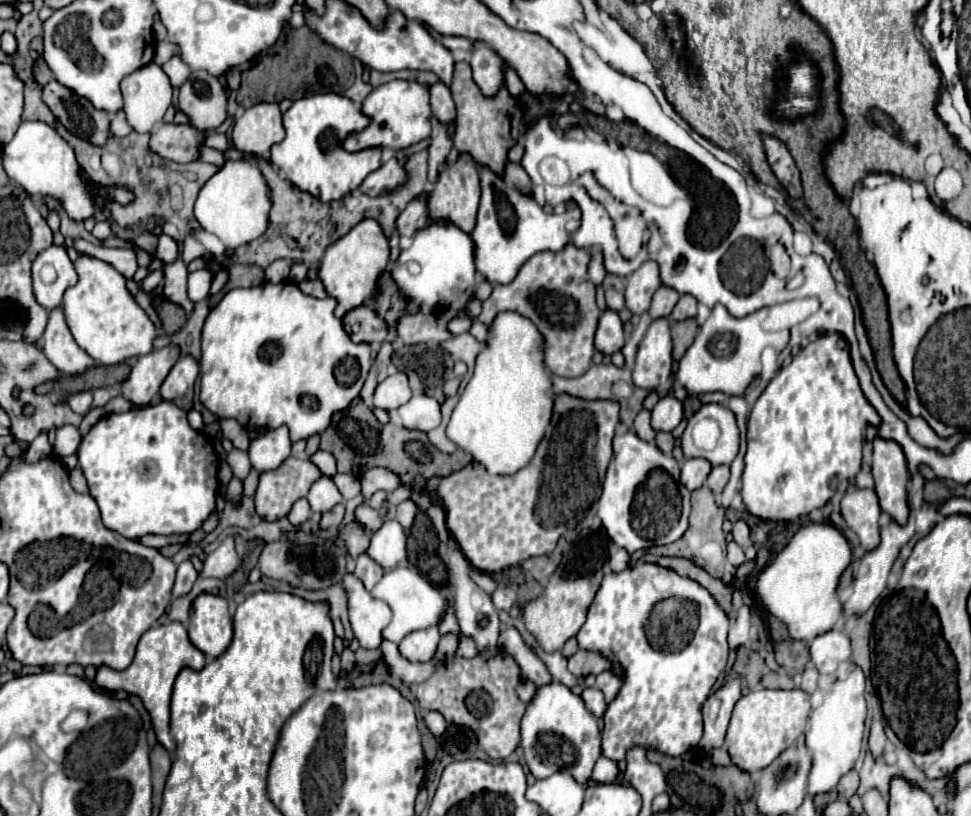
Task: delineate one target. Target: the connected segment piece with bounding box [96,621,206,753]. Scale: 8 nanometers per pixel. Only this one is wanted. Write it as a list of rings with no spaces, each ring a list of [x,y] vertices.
[[[174,621],[168,625],[152,627],[142,635],[138,649],[136,649],[136,657],[128,669],[114,671],[110,667],[100,667],[96,673],[96,683],[108,691],[126,691],[126,693],[138,695],[142,699],[144,707],[148,709],[148,713],[152,715],[158,743],[164,745],[166,751],[174,753],[176,743],[168,731],[168,727],[170,727],[170,697],[172,697],[174,681],[184,667],[200,671],[200,669],[204,669],[204,665],[206,665],[206,655],[192,645],[182,623]]]

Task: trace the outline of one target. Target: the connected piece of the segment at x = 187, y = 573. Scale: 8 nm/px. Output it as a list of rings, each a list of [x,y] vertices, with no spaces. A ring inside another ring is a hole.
[[[182,561],[178,565],[178,575],[176,575],[176,583],[174,583],[174,589],[172,589],[172,597],[178,599],[178,597],[190,593],[196,577],[198,577],[198,573],[196,573],[194,565],[190,561]]]

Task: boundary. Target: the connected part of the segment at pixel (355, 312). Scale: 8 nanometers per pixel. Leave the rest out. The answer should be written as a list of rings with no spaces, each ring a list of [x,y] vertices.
[[[374,303],[356,307],[344,315],[344,329],[354,343],[374,343],[384,341],[388,335],[388,325],[378,317]]]

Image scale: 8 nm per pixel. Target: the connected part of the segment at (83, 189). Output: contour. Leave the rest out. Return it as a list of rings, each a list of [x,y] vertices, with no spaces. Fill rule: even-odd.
[[[22,121],[14,139],[2,149],[2,161],[4,161],[4,171],[10,179],[14,179],[18,185],[22,185],[30,195],[46,195],[46,197],[56,199],[72,221],[86,221],[98,209],[102,209],[106,203],[112,203],[112,201],[120,203],[120,205],[128,205],[134,201],[134,193],[128,187],[98,185],[98,183],[90,185],[80,173],[80,165],[74,157],[74,149],[48,123],[42,123],[42,121]]]

